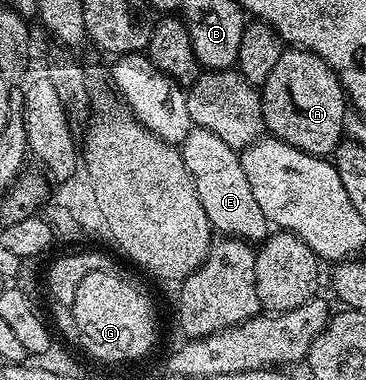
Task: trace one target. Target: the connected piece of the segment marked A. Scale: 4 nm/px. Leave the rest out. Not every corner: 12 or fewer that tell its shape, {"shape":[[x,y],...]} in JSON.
{"shape":[[284,48],[261,86],[270,136],[322,158],[349,98],[316,53]]}

